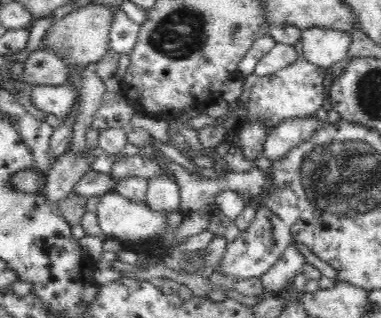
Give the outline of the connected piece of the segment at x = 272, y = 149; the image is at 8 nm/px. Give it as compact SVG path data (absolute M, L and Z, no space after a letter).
M292 118L268 130L264 143L264 157L269 160L282 159L290 149L306 143L326 121L316 118Z

